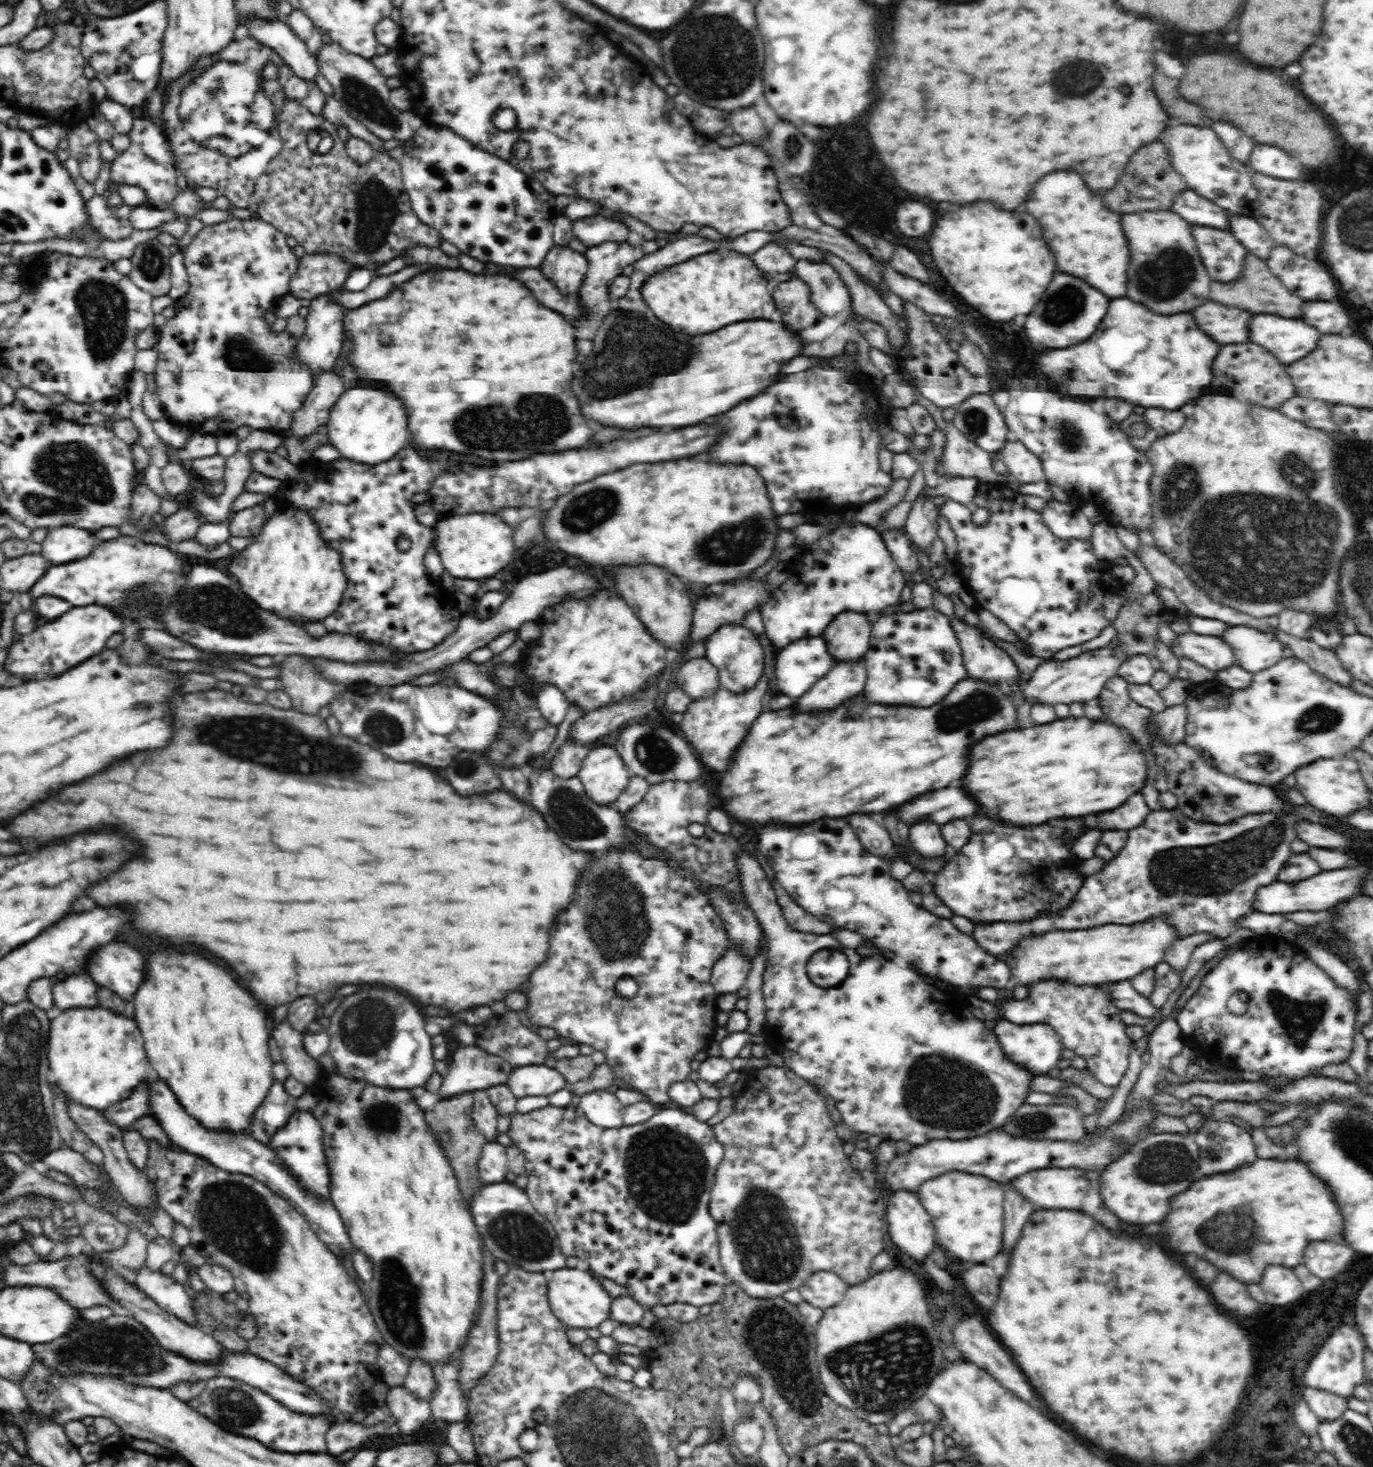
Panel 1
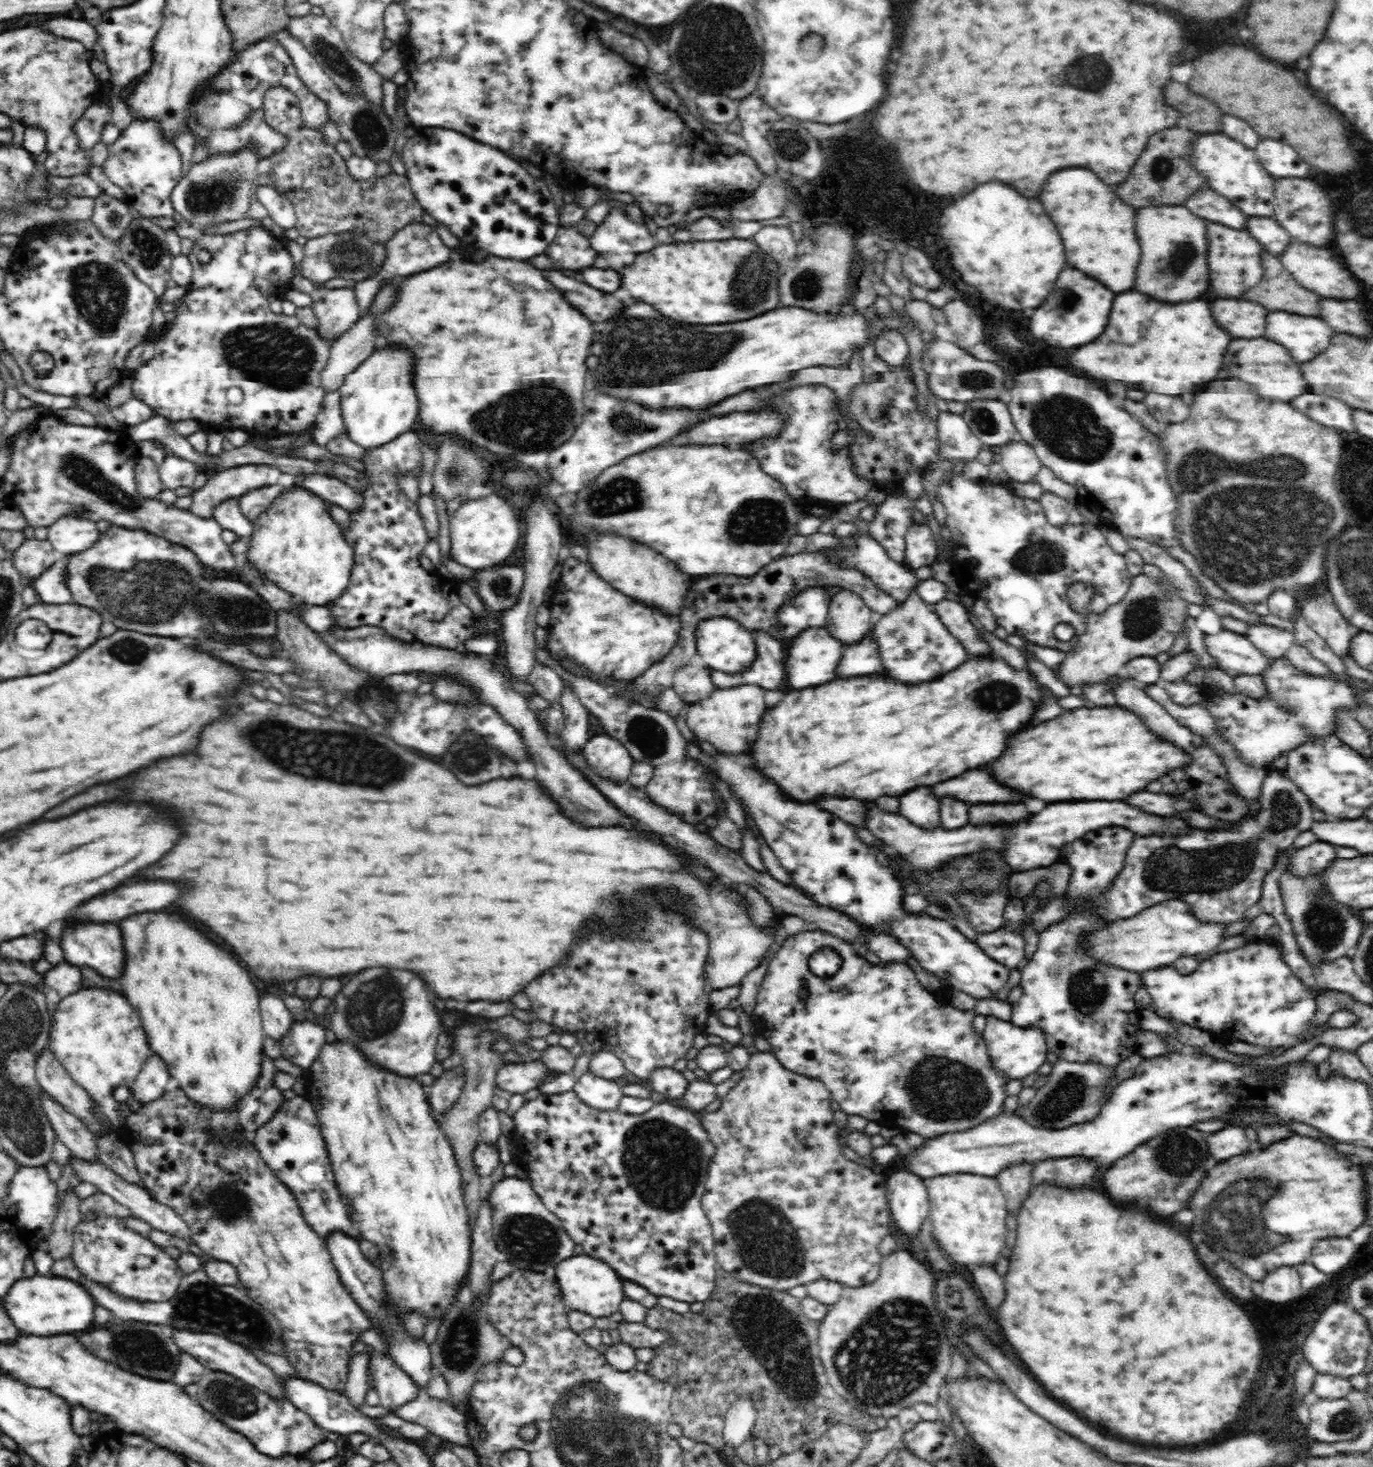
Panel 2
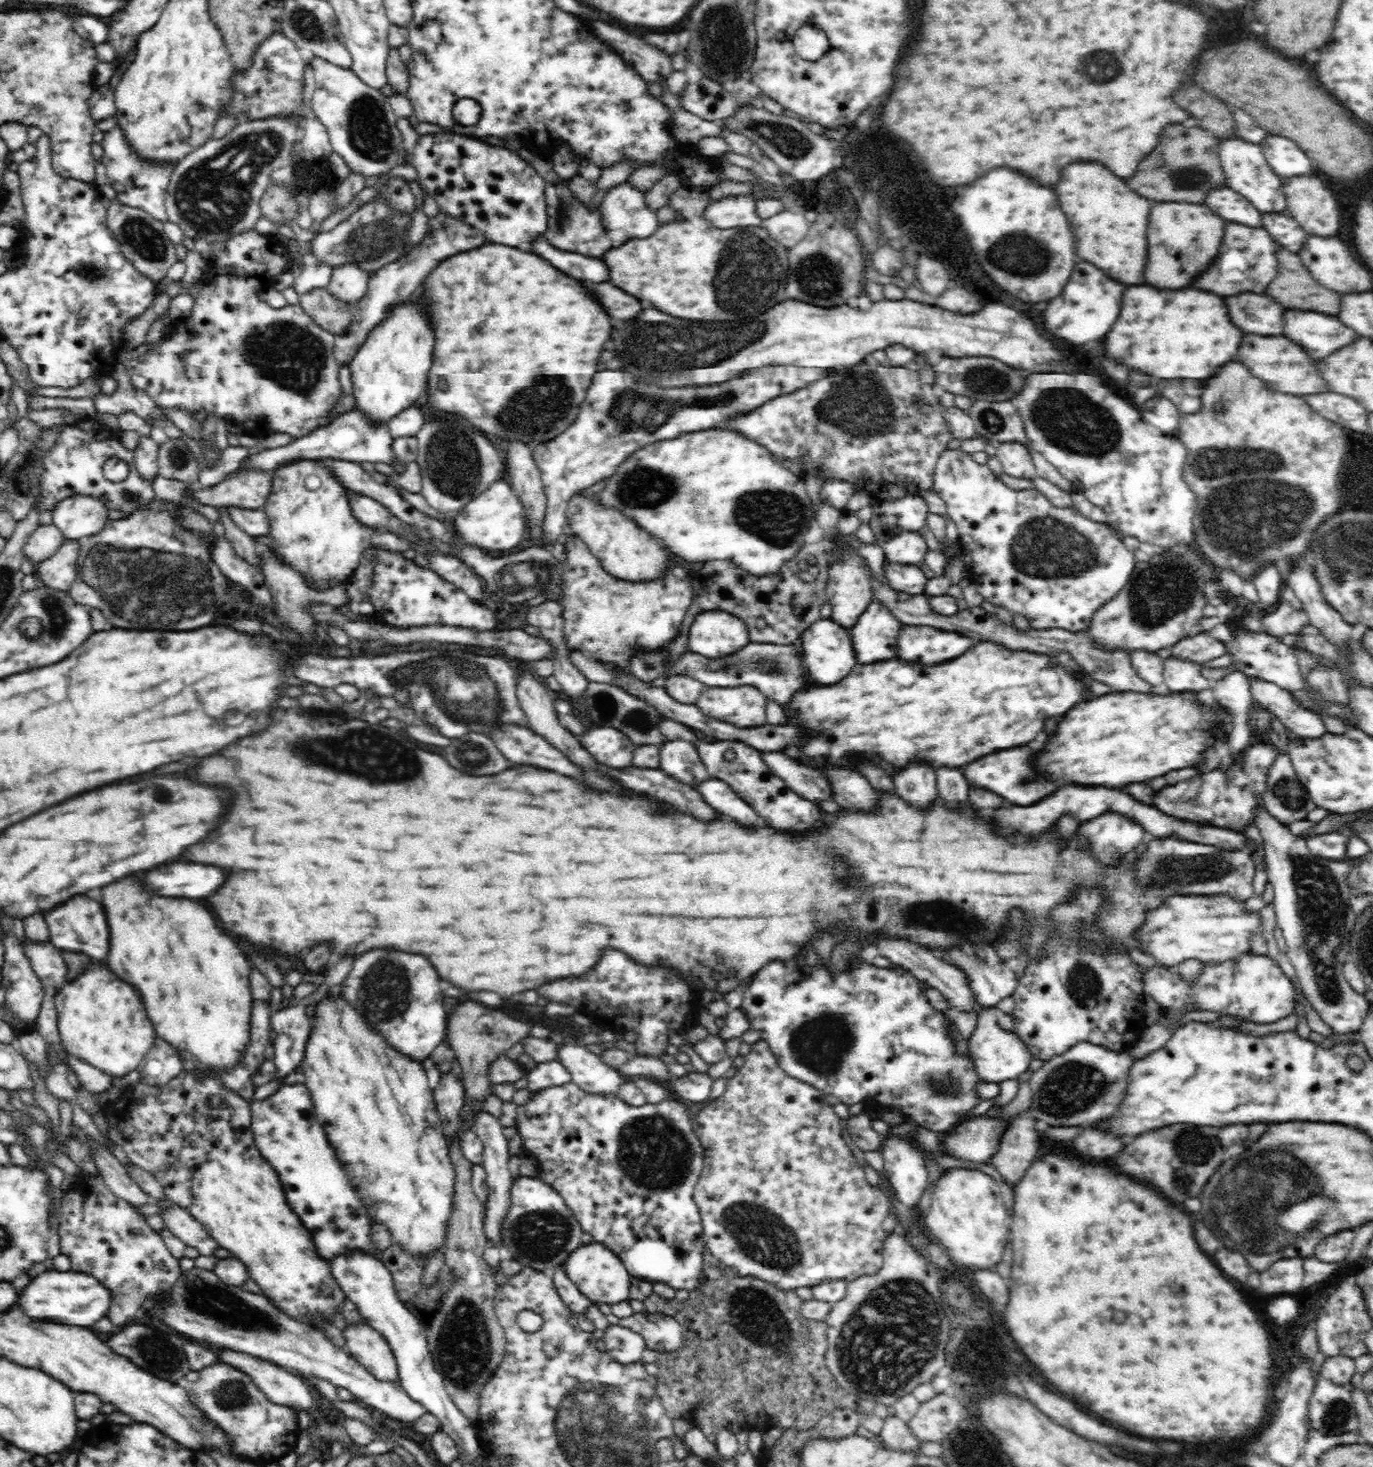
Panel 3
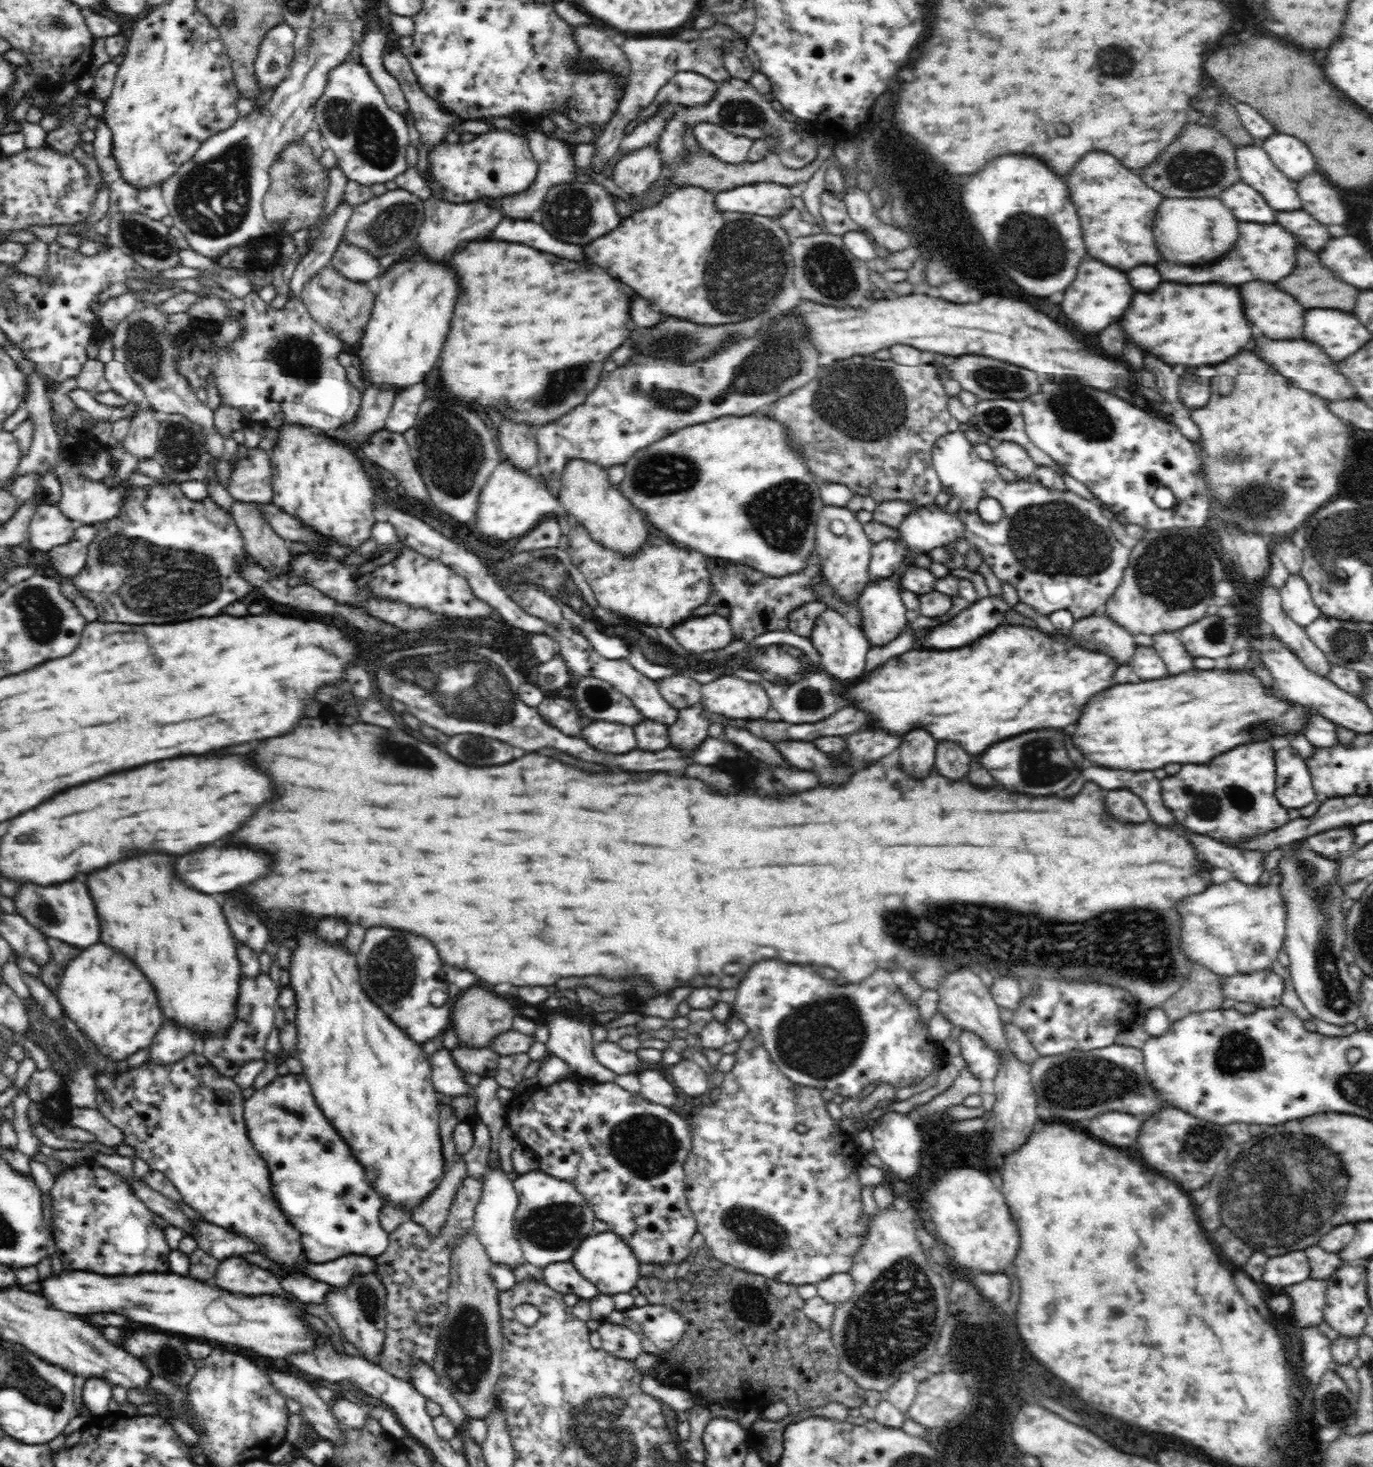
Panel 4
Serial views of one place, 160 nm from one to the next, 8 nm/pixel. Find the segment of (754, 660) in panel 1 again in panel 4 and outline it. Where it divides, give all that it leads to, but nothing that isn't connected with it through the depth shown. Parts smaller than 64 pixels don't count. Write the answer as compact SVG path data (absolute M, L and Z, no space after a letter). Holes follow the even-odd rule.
M715 613L690 617L672 628L672 634L686 651L703 653L726 648L735 641L731 626L726 617Z

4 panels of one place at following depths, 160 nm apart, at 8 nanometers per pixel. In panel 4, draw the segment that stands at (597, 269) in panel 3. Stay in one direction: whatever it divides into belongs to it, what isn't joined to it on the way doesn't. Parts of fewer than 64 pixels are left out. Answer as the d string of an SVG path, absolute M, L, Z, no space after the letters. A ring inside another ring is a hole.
M504 217L493 230L488 240L524 240L524 244L536 244L536 248L548 248L548 252L560 252L560 256L584 256L584 248L576 244L564 244L540 224L529 218L513 219Z

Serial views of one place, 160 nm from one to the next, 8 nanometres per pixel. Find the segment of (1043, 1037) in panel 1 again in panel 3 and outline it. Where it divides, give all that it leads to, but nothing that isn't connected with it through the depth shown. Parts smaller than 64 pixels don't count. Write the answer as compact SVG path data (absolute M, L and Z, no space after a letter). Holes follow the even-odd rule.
M983 1006L978 1012L974 1034L969 1038L969 1056L973 1066L986 1083L1002 1083L1004 1080L1019 1078L1029 1070L1030 1063L1036 1058L1023 1038L1016 1032L1006 1029L999 1020L1000 1010L997 1006Z

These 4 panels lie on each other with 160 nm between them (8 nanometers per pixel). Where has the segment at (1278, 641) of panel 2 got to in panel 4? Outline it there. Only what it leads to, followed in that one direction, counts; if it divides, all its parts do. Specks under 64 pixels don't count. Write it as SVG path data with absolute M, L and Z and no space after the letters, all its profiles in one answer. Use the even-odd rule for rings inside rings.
M1289 575L1286 584L1278 593L1283 612L1298 626L1309 626L1322 616L1303 576Z

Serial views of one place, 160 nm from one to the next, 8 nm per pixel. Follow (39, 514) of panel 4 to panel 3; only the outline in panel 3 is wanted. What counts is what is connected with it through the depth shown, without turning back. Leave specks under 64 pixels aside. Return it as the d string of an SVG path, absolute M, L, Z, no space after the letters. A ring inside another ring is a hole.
M54 524L49 526L39 525L28 537L27 543L22 548L22 553L32 564L39 564L50 558L64 543L64 535Z

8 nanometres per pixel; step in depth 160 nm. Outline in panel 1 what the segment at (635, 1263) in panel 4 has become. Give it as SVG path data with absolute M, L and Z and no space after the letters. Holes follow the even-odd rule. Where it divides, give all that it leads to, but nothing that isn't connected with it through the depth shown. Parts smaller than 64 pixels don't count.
M564 1267L548 1273L547 1297L552 1313L564 1323L567 1329L597 1328L601 1322L608 1320L610 1306L613 1298L610 1297L604 1287L598 1283L598 1279L586 1271L585 1267L572 1269Z

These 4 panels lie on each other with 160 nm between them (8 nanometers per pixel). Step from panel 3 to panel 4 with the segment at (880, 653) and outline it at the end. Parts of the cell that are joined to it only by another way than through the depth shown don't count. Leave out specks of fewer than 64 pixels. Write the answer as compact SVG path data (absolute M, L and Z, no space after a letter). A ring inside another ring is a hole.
M900 572L894 573L892 576L884 579L880 578L876 582L870 583L858 598L859 608L861 610L860 630L865 634L865 638L870 643L870 648L884 647L894 638L898 638L898 634L902 632L902 627L906 625L906 620L910 618L902 598L900 597Z

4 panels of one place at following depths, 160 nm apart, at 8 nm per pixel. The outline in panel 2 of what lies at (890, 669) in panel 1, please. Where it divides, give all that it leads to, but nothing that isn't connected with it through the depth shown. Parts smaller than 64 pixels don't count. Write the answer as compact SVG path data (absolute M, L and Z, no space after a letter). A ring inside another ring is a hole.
M888 497L879 505L868 533L886 549L889 557L914 572L914 568L905 560L905 536L913 520L910 517L912 508L914 503L909 498ZM911 589L907 599L899 606L882 614L872 630L873 640L880 651L881 672L894 683L922 684L926 680L942 676L942 672L952 672L956 664L964 664L970 659L963 644L948 631L940 621L933 606L928 605Z

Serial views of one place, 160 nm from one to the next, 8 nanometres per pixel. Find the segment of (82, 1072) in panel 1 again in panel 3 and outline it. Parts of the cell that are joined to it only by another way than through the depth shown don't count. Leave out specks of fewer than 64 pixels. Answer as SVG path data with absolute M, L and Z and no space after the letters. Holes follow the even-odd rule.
M96 961L96 965L88 967L84 974L64 984L56 992L53 1000L55 1000L56 1023L60 1037L59 1048L68 1056L82 1060L112 1077L123 1077L133 1070L139 1070L143 1058L152 1048L157 1036L147 1012L144 1011L140 995L132 989L132 985L118 978L105 962Z

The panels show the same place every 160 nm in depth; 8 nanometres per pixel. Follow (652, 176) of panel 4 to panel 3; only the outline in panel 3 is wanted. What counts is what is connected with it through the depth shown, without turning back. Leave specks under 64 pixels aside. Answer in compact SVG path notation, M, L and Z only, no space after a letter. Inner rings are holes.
M619 184L607 192L599 205L600 219L607 232L622 230L628 239L645 239L657 228L656 214L644 204L644 192Z

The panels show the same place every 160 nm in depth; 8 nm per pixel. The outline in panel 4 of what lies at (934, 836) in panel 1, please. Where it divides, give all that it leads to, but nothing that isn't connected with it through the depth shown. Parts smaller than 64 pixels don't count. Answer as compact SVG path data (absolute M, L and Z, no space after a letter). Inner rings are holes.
M912 730L902 738L900 760L912 768L912 772L928 772L928 764L934 764L936 742L926 730Z

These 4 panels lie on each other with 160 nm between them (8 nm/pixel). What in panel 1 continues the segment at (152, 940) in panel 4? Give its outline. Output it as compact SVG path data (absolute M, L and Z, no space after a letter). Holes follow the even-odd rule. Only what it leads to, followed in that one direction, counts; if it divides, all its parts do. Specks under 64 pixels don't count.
M158 950L148 960L148 980L133 998L135 1021L140 1029L144 1048L155 1072L172 1090L178 1103L203 1128L251 1136L254 1112L266 1100L274 1086L272 1057L268 1051L268 1023L264 1010L244 990L230 972L196 952Z

